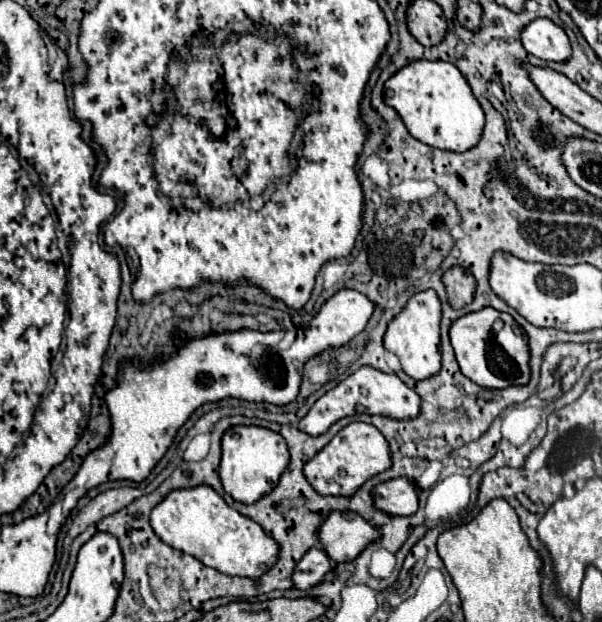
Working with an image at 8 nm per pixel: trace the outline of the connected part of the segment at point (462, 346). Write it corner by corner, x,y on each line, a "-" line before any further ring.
482,308
466,314
452,324
450,338
462,374
478,386
502,390
508,386
526,386
530,382
528,336
510,314
494,308

